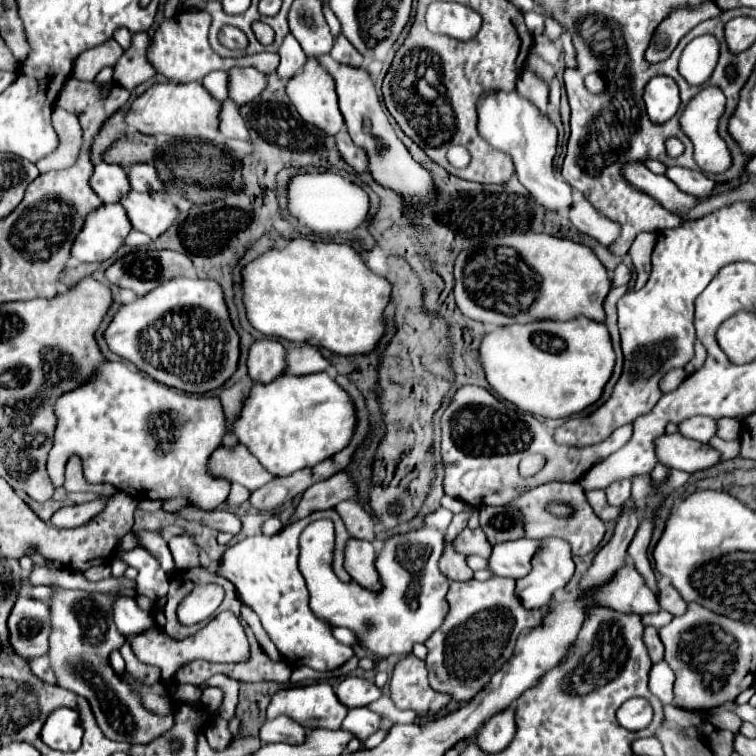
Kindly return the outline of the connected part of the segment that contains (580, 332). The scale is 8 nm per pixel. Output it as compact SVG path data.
M582 316L568 322L540 320L496 328L486 334L480 358L500 398L542 418L568 418L598 402L616 362L608 328Z

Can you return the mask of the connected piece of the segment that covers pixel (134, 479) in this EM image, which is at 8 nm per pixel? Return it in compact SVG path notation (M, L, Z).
M108 362L108 364L102 364L98 368L100 372L96 372L96 376L72 390L72 392L66 392L64 396L60 396L54 404L54 412L58 416L58 428L56 428L56 434L54 434L54 448L50 450L50 456L48 456L48 474L54 482L56 488L62 488L64 486L64 468L66 468L66 460L72 456L72 454L80 454L82 456L82 464L84 464L84 476L88 482L92 484L100 484L100 482L108 482L112 484L114 488L118 488L120 492L128 492L130 496L134 496L136 500L166 500L166 498L172 498L172 496L186 496L194 506L202 508L202 510L214 510L216 506L220 506L226 498L228 498L228 490L230 490L230 484L226 480L220 480L220 478L212 478L206 474L206 462L210 458L210 452L214 448L220 446L222 442L222 436L224 436L224 424L226 424L226 418L224 418L224 412L222 412L222 406L220 406L220 400L216 396L208 396L208 394L186 394L186 392L178 392L174 388L168 388L156 380L152 380L148 374L142 374L142 372L132 372L128 366L124 366L122 362Z

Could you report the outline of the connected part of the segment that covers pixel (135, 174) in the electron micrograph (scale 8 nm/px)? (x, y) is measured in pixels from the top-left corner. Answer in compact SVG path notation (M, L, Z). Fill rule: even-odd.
M134 164L130 168L126 168L128 176L132 178L132 188L140 190L140 192L164 192L164 184L158 178L158 172L152 164Z

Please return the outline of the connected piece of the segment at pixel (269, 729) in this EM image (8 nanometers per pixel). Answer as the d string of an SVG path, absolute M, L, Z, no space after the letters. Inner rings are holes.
M278 716L274 720L268 720L262 730L260 730L260 740L262 744L268 742L286 742L286 744L304 744L306 732L298 722L288 720L288 716Z

